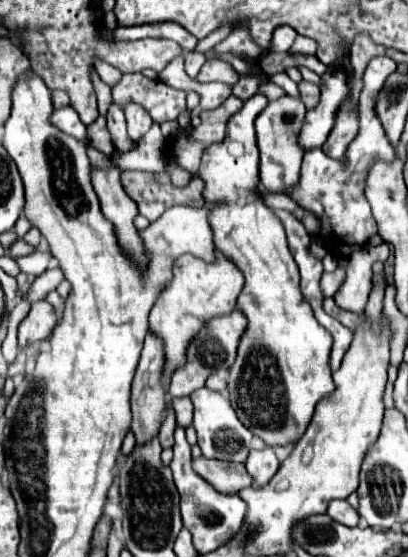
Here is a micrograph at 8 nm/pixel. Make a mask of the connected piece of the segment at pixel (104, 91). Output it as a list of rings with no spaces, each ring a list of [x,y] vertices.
[[[94,68],[91,70],[91,80],[97,96],[99,114],[105,116],[109,105],[112,103],[111,88],[99,78]]]

